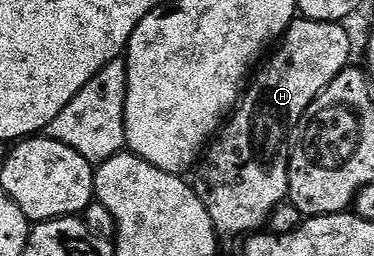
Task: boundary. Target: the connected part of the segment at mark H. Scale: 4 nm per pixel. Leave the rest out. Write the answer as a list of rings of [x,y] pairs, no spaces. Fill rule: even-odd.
[[[302,17],[294,20],[276,47],[277,55],[260,67],[261,75],[259,70],[215,141],[204,151],[196,167],[195,189],[218,231],[230,230],[233,234],[245,235],[260,231],[268,223],[273,209],[286,201],[289,192],[291,126],[285,122],[300,122],[309,105],[333,83],[335,76],[350,65],[349,53],[353,50],[353,42],[345,28],[339,22],[316,22]]]

